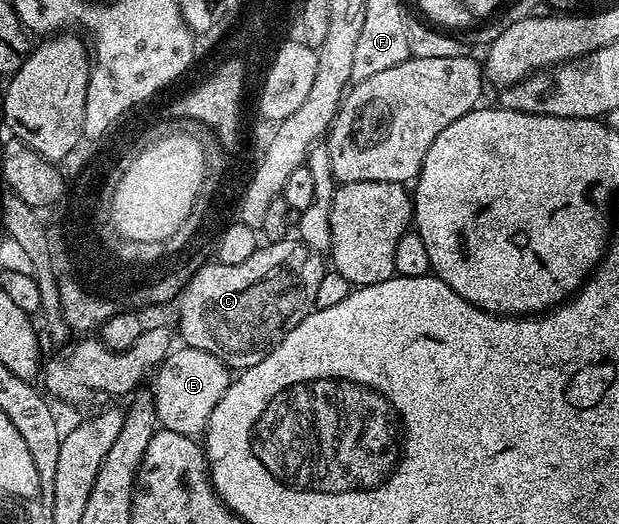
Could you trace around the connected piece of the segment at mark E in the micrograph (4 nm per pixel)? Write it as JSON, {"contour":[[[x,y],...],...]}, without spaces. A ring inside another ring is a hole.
{"contour":[[[178,345],[156,368],[153,379],[152,390],[159,424],[172,433],[198,437],[205,432],[212,409],[216,409],[220,397],[224,397],[230,388],[232,371],[224,361],[220,361],[220,357],[204,353],[204,349]]]}

